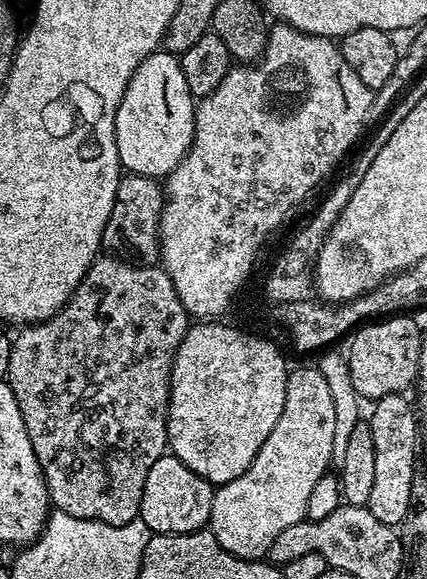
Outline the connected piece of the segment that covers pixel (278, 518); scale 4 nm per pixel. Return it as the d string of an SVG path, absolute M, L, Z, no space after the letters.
M293 369L286 378L284 410L280 410L280 418L276 418L272 434L264 438L252 466L240 478L215 487L208 530L228 554L262 560L281 532L306 519L308 497L331 467L335 421L331 388L320 369Z

